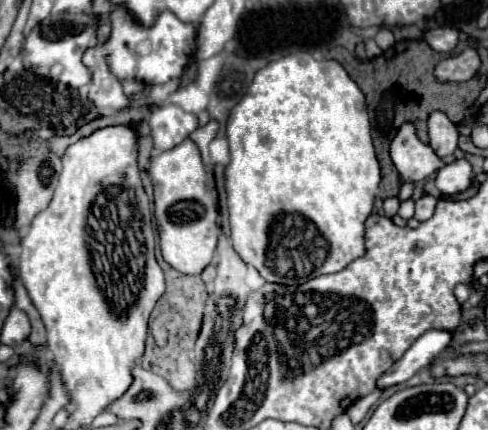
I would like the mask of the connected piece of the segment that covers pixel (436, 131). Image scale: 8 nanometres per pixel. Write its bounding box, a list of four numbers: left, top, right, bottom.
[428,112,458,158]

